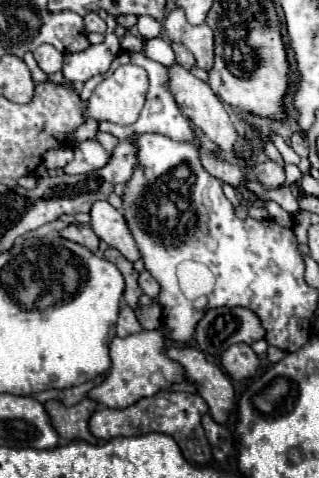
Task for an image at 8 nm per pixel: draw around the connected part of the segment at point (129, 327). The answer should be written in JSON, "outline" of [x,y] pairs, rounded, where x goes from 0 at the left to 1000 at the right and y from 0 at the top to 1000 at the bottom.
{"outline":[[[398,636],[379,640],[373,665],[367,665],[367,678],[361,682],[367,682],[367,703],[404,703],[404,699],[442,695],[442,678],[429,674],[417,644],[404,644]]]}

